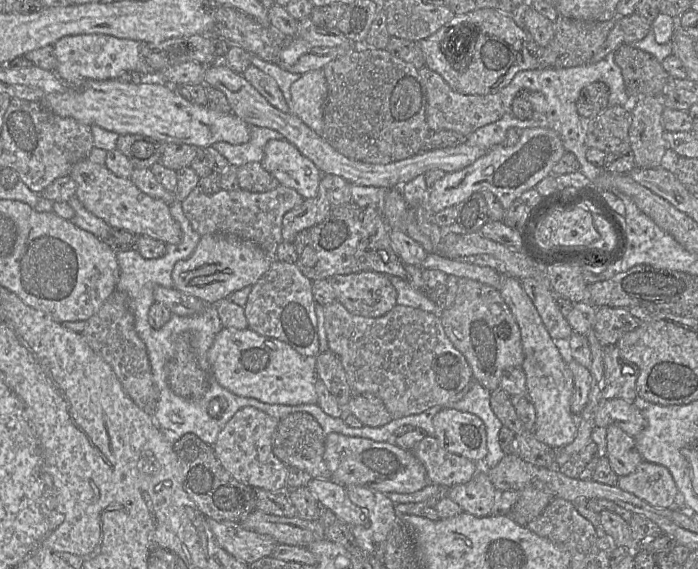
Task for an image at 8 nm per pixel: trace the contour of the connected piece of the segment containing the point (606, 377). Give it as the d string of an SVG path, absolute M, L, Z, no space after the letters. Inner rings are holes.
M617 345L603 348L603 363L601 399L621 398L628 402L635 402L638 367L621 356Z

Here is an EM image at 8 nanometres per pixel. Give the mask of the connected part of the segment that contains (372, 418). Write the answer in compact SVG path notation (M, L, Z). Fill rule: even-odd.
M352 395L343 411L349 411L370 427L380 427L393 420L383 402L374 396Z

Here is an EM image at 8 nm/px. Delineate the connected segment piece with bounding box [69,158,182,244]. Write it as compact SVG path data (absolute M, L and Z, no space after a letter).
M88 158L76 163L69 175L77 184L77 199L90 213L104 220L111 228L125 230L137 236L148 236L165 244L181 242L182 230L172 217L170 206L142 192L130 178L118 177L105 164L94 163Z

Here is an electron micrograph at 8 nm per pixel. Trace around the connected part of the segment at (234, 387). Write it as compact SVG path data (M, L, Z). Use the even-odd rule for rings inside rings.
M222 328L208 351L210 374L235 395L267 404L317 404L315 357L304 357L287 343L247 328Z

